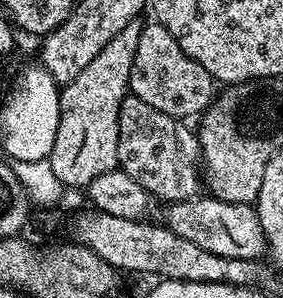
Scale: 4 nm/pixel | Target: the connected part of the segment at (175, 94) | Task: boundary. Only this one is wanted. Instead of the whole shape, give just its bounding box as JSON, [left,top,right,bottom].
[129,23,213,119]

